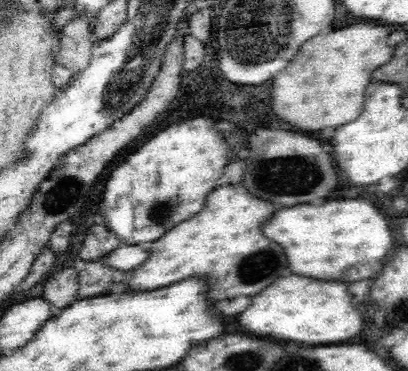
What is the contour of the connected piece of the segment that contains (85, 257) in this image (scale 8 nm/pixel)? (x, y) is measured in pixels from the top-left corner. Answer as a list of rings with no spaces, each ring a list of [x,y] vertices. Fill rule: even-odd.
[[[97,221],[88,228],[77,258],[80,263],[97,260],[119,248],[121,243],[119,237],[109,231],[107,225]]]

